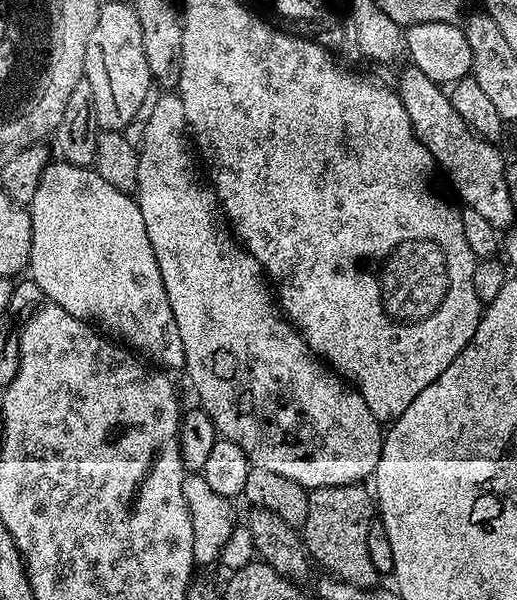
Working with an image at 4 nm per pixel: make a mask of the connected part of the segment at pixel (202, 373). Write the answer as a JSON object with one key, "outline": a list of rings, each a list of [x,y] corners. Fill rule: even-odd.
{"outline":[[[163,92],[163,95],[150,103],[145,114],[145,132],[143,143],[137,148],[139,163],[137,164],[137,184],[134,193],[141,208],[141,216],[145,219],[145,232],[149,232],[149,244],[153,244],[153,252],[157,256],[157,264],[161,268],[161,280],[165,284],[165,292],[169,296],[169,308],[173,308],[173,320],[177,324],[177,332],[181,332],[181,344],[185,348],[185,374],[191,377],[191,386],[199,397],[198,405],[211,418],[216,431],[222,437],[228,438],[233,444],[245,452],[248,463],[254,468],[265,468],[265,472],[277,472],[277,476],[286,476],[289,480],[297,480],[309,492],[326,486],[354,486],[363,484],[374,475],[377,460],[381,460],[384,427],[375,419],[373,412],[369,412],[369,404],[359,395],[359,391],[352,388],[334,370],[328,368],[307,347],[298,330],[281,313],[277,299],[269,285],[269,279],[264,274],[261,264],[248,250],[233,237],[233,231],[220,207],[219,197],[209,185],[200,163],[197,161],[196,151],[193,149],[192,139],[189,137],[189,127],[185,116],[185,104],[181,104],[178,93]]]}

